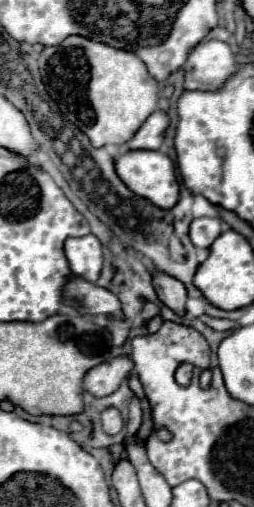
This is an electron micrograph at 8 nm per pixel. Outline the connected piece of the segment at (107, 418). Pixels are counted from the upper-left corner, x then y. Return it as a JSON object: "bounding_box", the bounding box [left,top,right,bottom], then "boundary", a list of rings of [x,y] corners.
{"bounding_box":[102,408,124,434],"boundary":[[[106,408],[102,412],[102,428],[106,434],[118,434],[124,426],[124,420],[116,408]]]}

